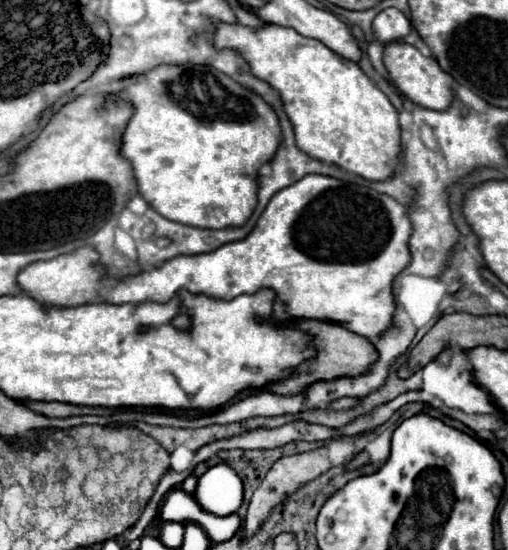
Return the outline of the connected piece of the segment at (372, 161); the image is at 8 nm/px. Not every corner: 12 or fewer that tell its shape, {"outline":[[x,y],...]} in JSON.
{"outline":[[218,22],[282,98],[296,146],[366,180],[398,172],[398,112],[294,28]]}

